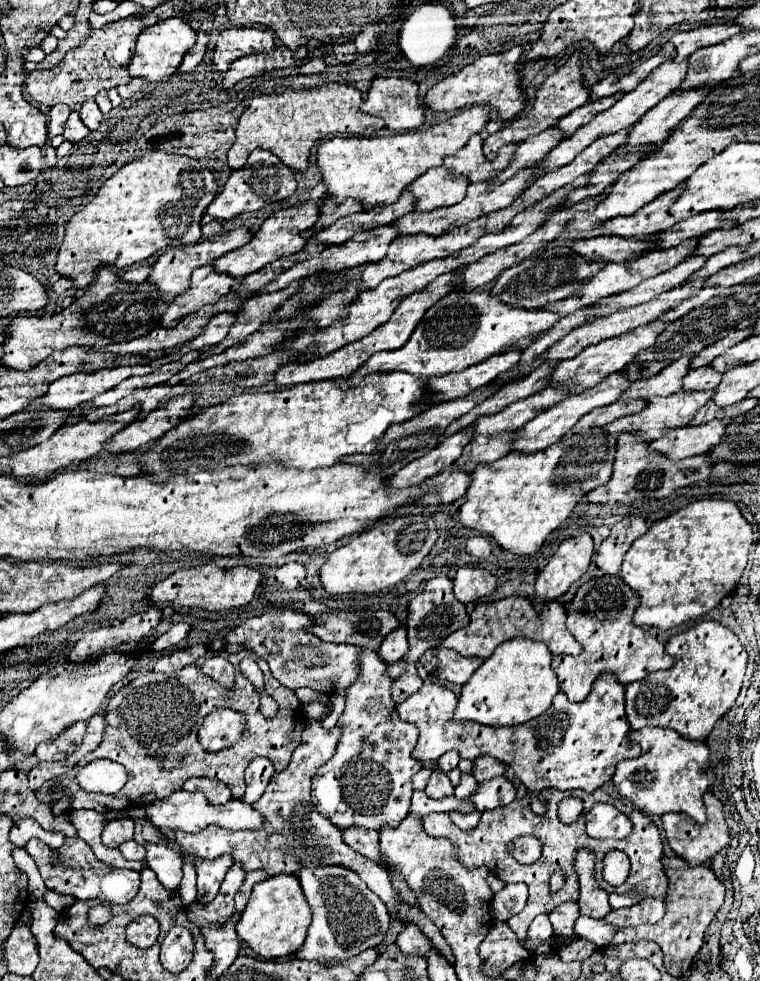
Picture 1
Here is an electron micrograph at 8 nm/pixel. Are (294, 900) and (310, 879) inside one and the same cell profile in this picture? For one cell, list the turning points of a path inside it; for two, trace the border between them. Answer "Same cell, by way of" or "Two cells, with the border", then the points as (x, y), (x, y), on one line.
Two cells, with the border (294, 956), (305, 943), (307, 932), (312, 922), (312, 912), (297, 875)

